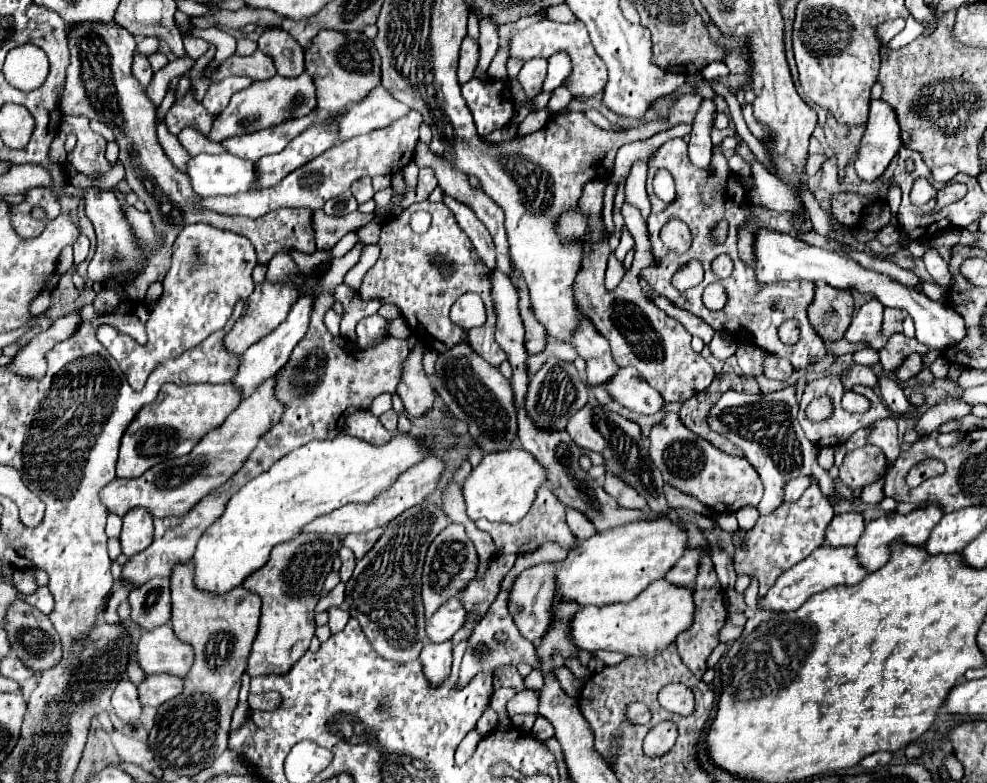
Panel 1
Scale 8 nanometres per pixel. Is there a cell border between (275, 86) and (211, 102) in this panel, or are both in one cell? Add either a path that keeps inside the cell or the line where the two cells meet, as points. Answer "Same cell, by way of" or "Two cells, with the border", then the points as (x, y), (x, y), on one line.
Two cells, with the border (215, 116), (225, 110), (234, 93), (250, 87), (253, 82)

